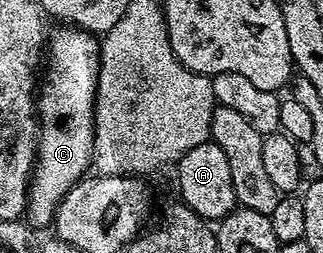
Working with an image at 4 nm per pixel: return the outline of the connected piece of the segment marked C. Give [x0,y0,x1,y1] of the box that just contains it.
[25,25,101,229]

